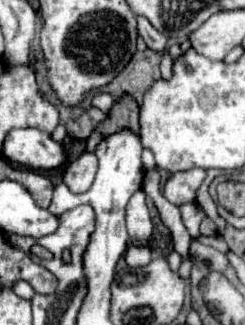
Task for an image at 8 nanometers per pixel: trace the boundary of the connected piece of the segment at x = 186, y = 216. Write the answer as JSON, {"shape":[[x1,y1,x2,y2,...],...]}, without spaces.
{"shape":[[183,203,183,205,179,205,179,211,181,211,181,219,183,219,183,225,187,227,189,235,197,237,199,235,199,223,205,217,203,209,197,203]]}

